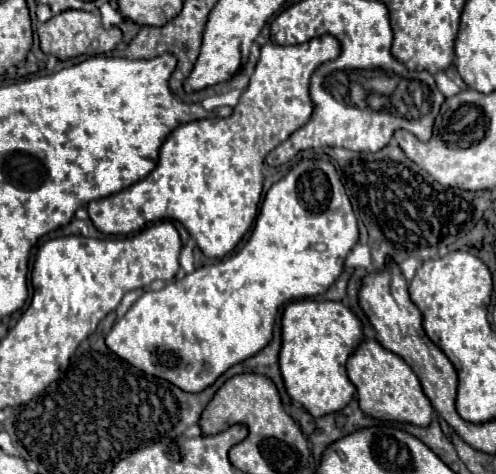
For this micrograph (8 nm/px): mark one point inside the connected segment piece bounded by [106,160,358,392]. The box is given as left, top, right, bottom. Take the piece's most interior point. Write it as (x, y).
(189, 332)

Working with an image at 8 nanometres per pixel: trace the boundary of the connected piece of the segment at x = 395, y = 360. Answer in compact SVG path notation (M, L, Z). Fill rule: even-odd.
M362 340L348 358L346 370L352 384L358 388L358 400L364 414L384 420L410 422L416 426L428 426L432 422L430 400L424 396L412 368L398 354L382 348L376 340Z

